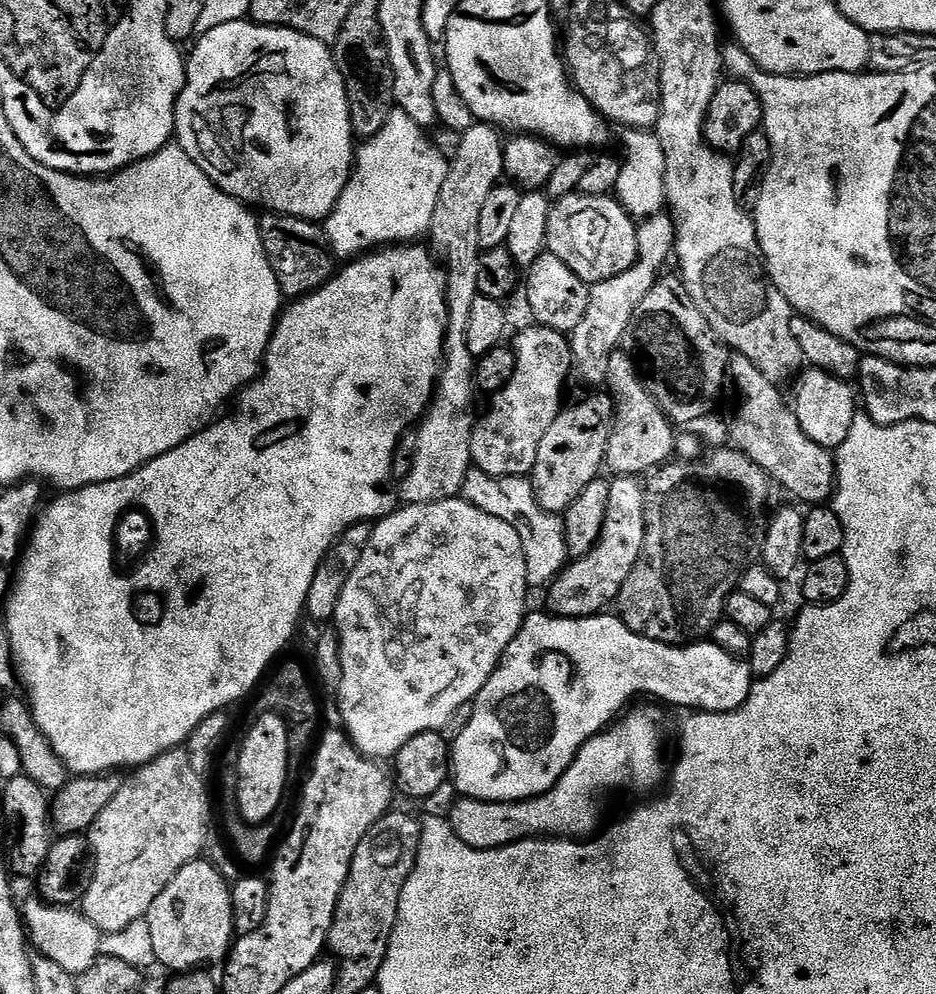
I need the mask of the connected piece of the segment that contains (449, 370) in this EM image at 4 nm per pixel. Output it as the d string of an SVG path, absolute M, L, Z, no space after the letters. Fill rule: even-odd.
M483 122L473 123L464 131L459 137L456 157L453 155L448 165L446 182L442 182L438 206L434 206L430 240L436 243L435 251L448 277L448 289L444 295L448 299L448 327L444 329L444 359L436 383L436 395L418 425L418 448L413 470L398 484L399 496L404 504L457 499L463 493L464 483L473 467L470 438L478 419L478 360L470 354L470 346L466 346L466 330L474 298L480 295L478 274L482 249L478 242L478 222L482 205L486 203L486 198L490 198L490 190L494 190L504 176L506 140L499 135L503 136L493 125Z

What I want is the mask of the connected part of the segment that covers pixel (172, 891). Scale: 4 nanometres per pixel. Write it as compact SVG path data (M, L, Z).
M207 858L190 862L154 898L146 919L154 937L156 964L169 968L169 973L223 965L232 951L236 930L230 881Z

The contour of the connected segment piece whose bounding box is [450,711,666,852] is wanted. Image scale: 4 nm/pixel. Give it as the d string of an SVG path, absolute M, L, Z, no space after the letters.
M631 712L599 736L584 743L560 781L544 795L519 802L476 800L472 796L460 798L450 813L454 834L458 834L458 838L462 838L466 846L479 852L498 850L516 844L519 840L533 838L591 837L601 827L604 799L611 792L616 792L619 788L637 788L644 792L666 776L664 728L660 725L659 714Z

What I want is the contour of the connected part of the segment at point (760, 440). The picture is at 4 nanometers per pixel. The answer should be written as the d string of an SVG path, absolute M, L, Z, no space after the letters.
M739 354L728 357L730 388L736 391L736 409L728 420L728 436L731 447L746 454L777 485L780 484L792 496L805 500L805 505L820 506L831 501L836 486L836 461L829 449L814 442L802 430L795 411L780 397L781 389L750 362Z

